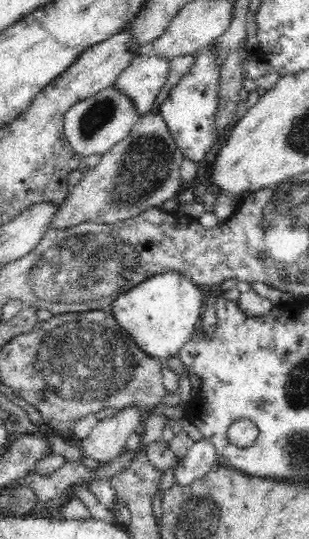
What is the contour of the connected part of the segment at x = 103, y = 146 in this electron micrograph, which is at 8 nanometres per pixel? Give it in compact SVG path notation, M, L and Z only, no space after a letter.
M111 85L99 91L97 95L91 95L75 103L73 107L69 107L64 119L65 137L69 140L76 155L80 155L83 159L89 155L102 156L129 135L138 119L139 113L131 99Z

